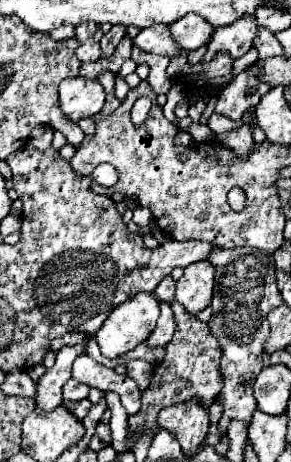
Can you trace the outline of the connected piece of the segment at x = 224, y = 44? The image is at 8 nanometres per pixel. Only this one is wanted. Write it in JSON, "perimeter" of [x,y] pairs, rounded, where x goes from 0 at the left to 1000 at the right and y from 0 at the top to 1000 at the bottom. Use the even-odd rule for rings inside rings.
{"perimeter":[[[835,35],[835,43],[808,43],[808,52],[787,52],[780,61],[739,61],[711,95],[704,130],[739,121],[746,108],[787,113],[801,126],[828,126],[869,100],[876,69],[876,35]]]}

